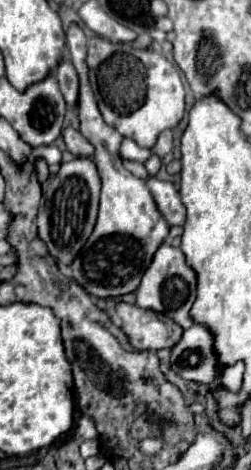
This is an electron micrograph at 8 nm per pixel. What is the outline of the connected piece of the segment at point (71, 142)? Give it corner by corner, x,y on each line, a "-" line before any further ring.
66,127
62,131
62,137
64,137
64,143
68,147
68,151
76,157
90,157
94,153
94,147
82,137
80,131
72,129
72,127

